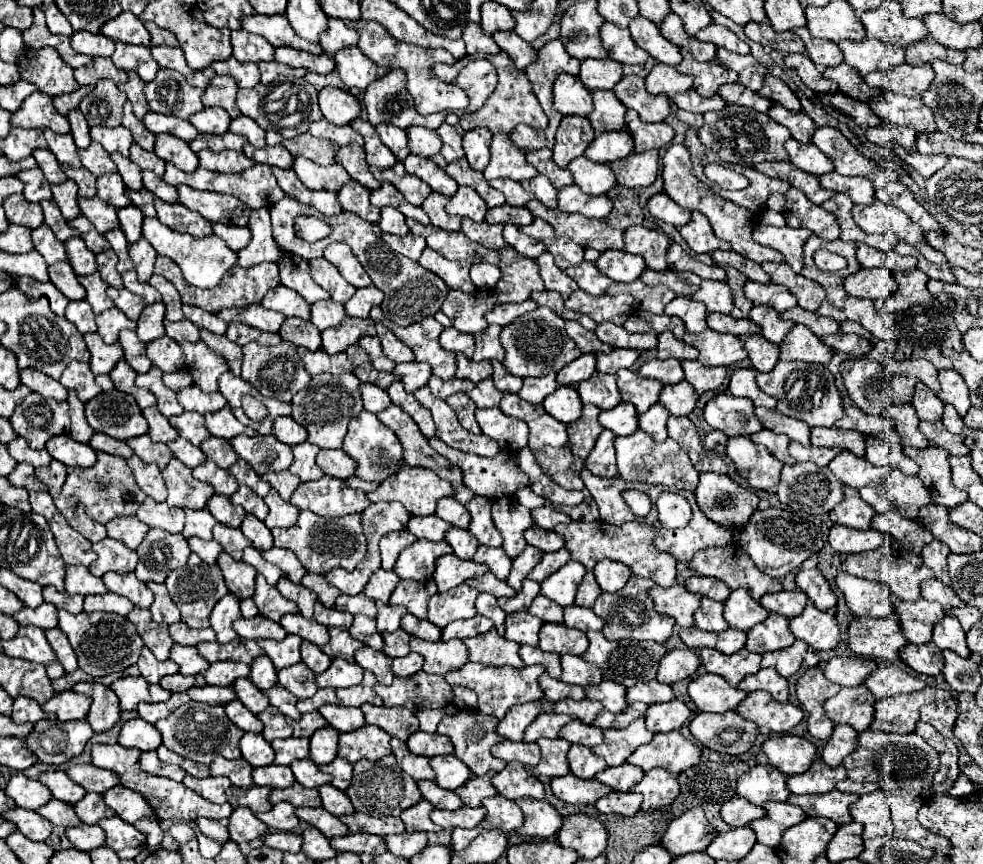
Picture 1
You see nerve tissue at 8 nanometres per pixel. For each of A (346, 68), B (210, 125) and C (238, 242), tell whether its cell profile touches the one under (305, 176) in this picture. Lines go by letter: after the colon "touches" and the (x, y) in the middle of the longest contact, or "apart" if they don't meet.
A: apart
B: apart
C: apart

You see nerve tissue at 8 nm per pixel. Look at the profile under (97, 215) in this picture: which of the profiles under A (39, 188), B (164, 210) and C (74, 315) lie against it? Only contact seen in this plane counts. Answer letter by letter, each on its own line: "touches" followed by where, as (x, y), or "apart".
A: apart
B: apart
C: apart

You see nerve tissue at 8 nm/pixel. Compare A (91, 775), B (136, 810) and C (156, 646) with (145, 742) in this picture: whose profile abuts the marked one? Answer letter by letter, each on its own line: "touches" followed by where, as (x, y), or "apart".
A: apart
B: apart
C: apart

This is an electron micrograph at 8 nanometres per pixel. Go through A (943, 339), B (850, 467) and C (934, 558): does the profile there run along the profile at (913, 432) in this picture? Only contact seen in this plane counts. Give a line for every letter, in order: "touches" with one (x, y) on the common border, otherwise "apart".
A: apart
B: apart
C: apart

